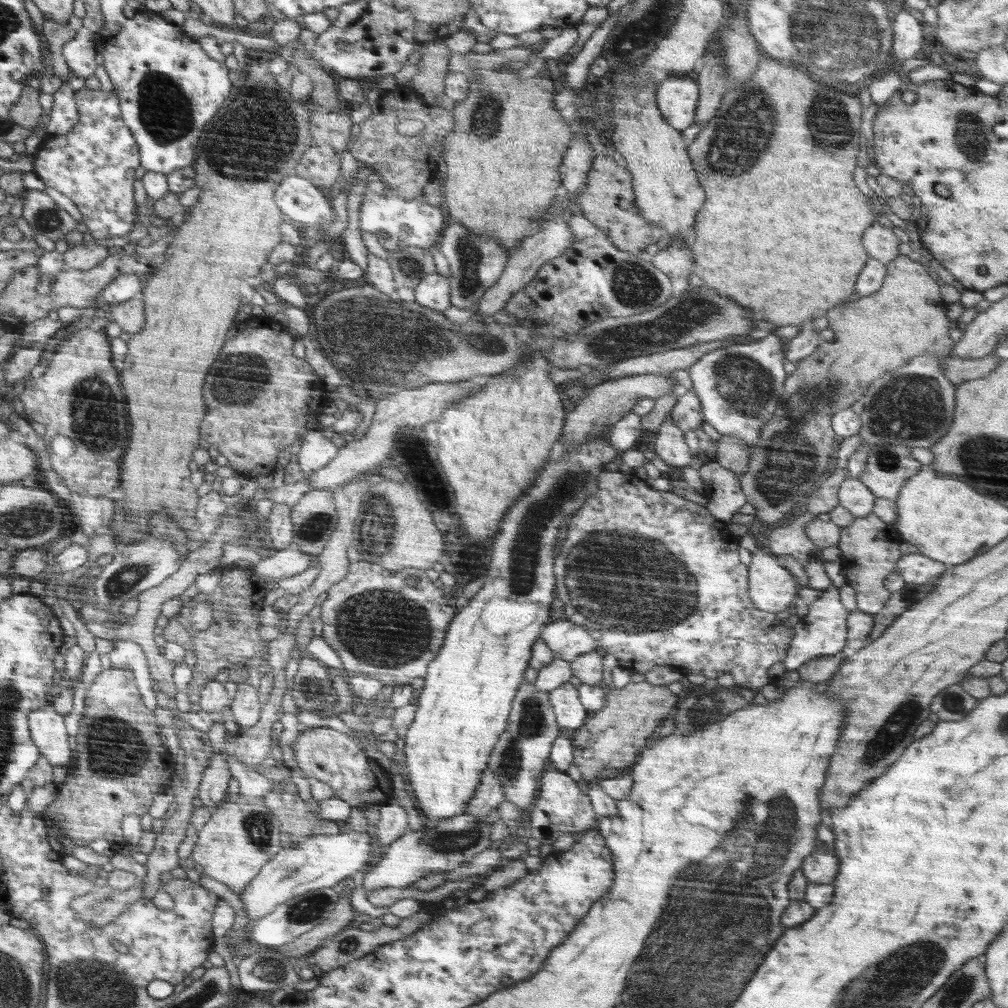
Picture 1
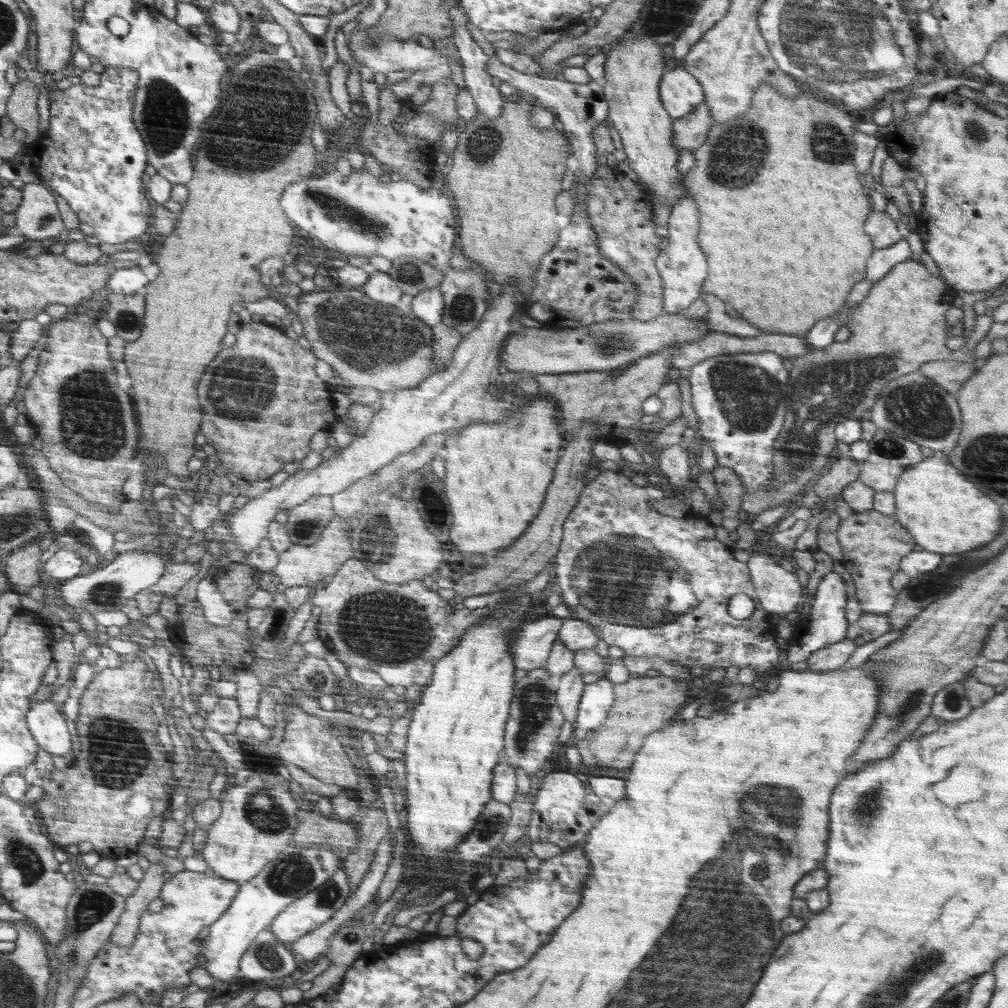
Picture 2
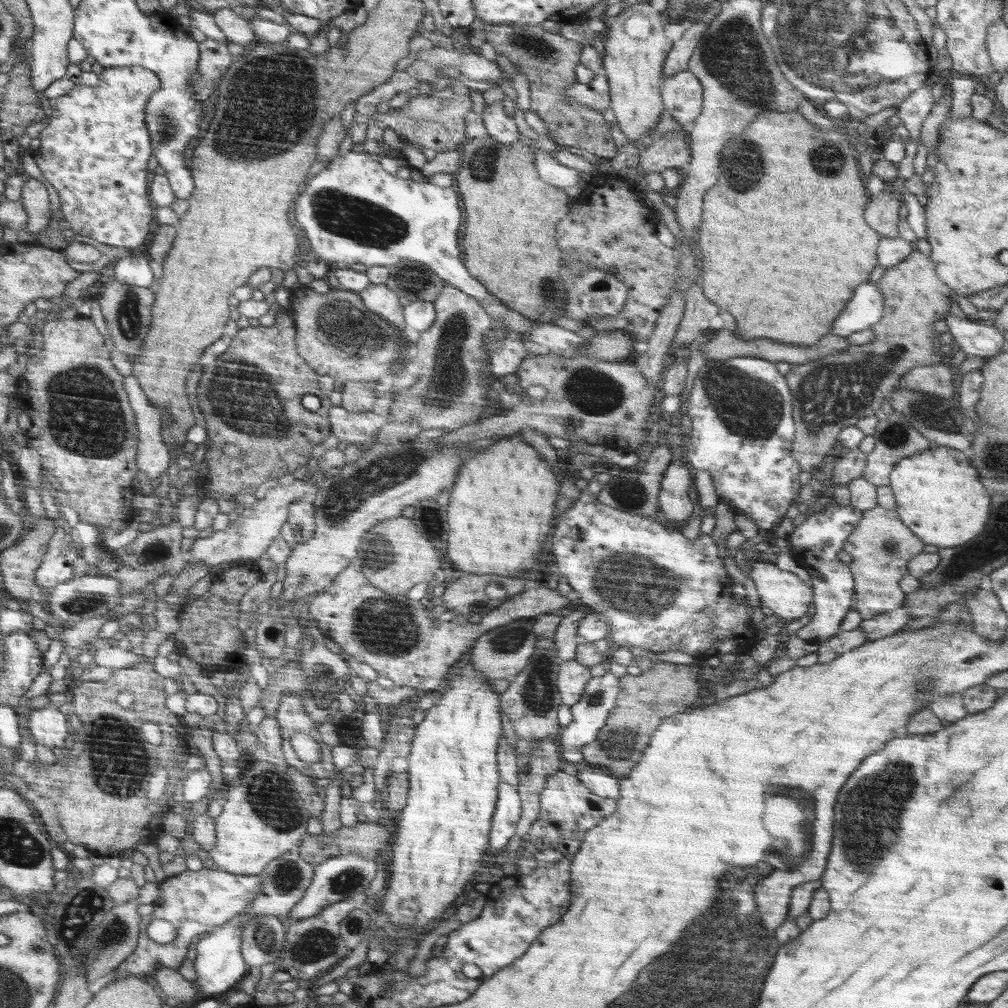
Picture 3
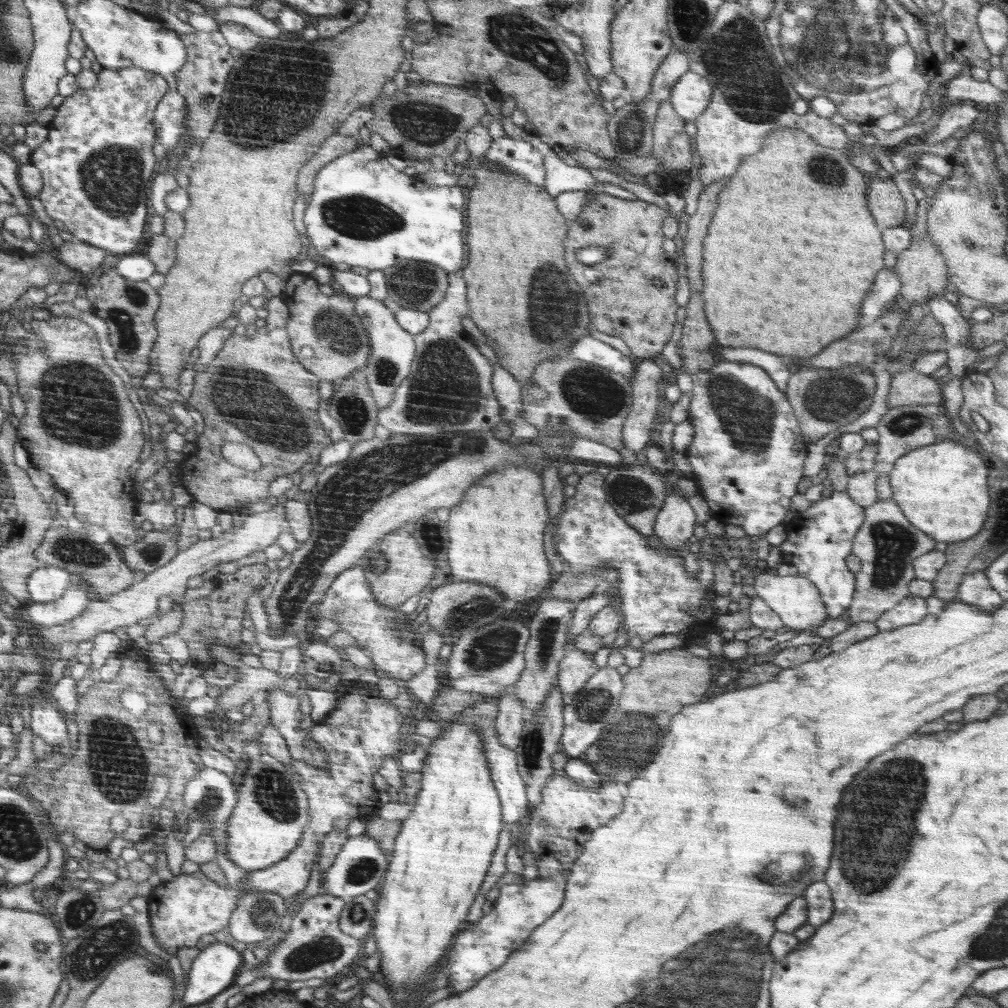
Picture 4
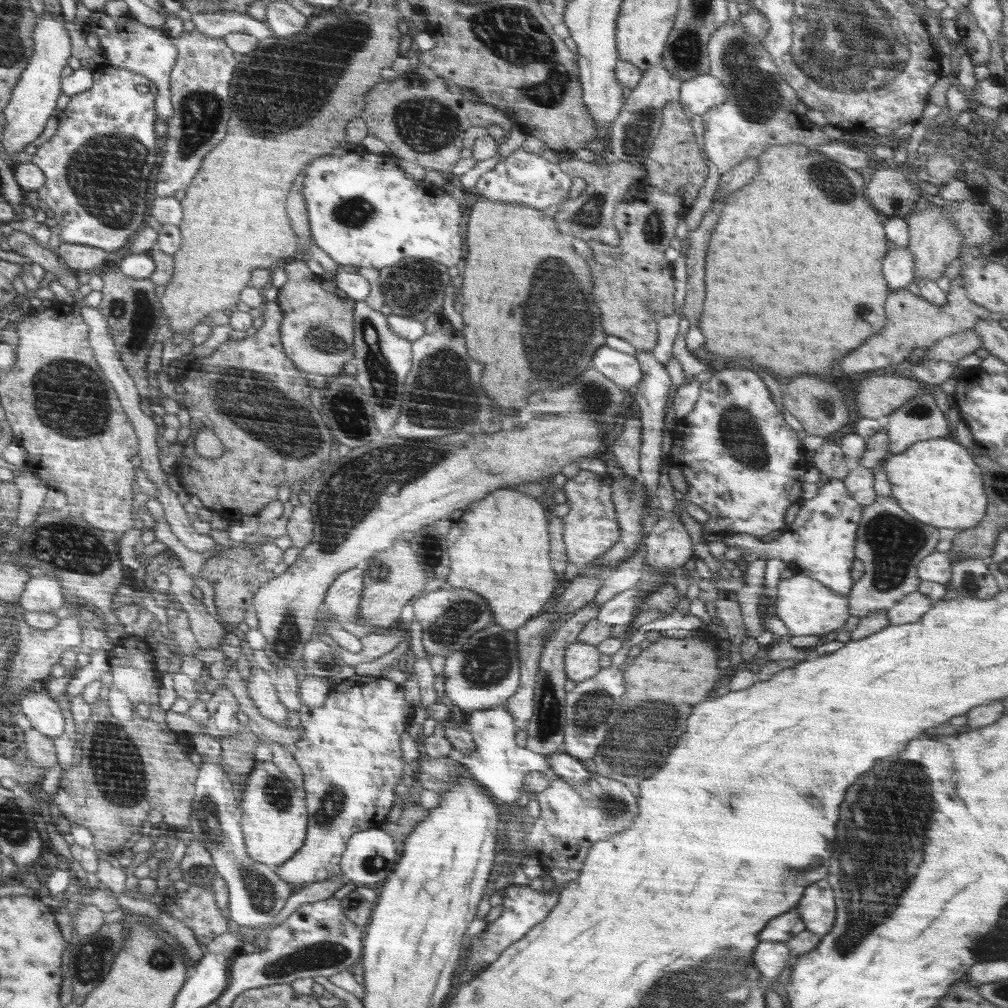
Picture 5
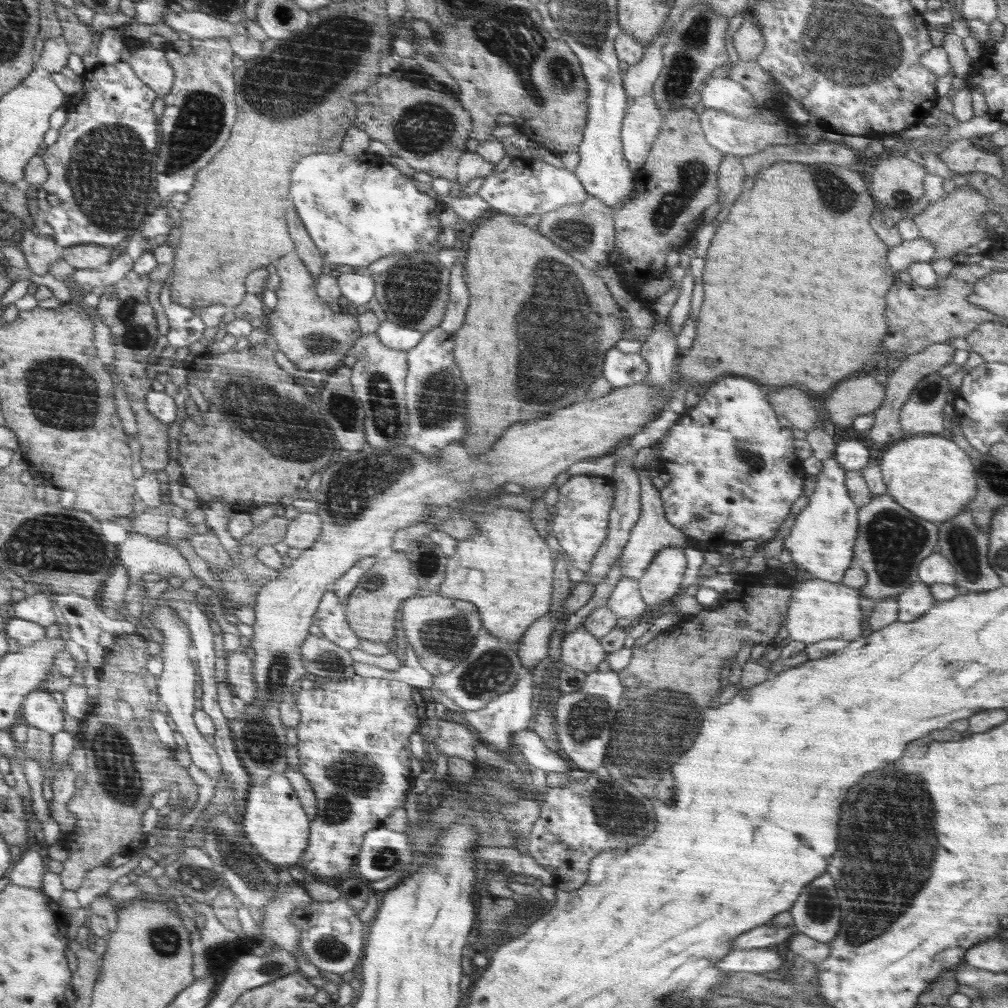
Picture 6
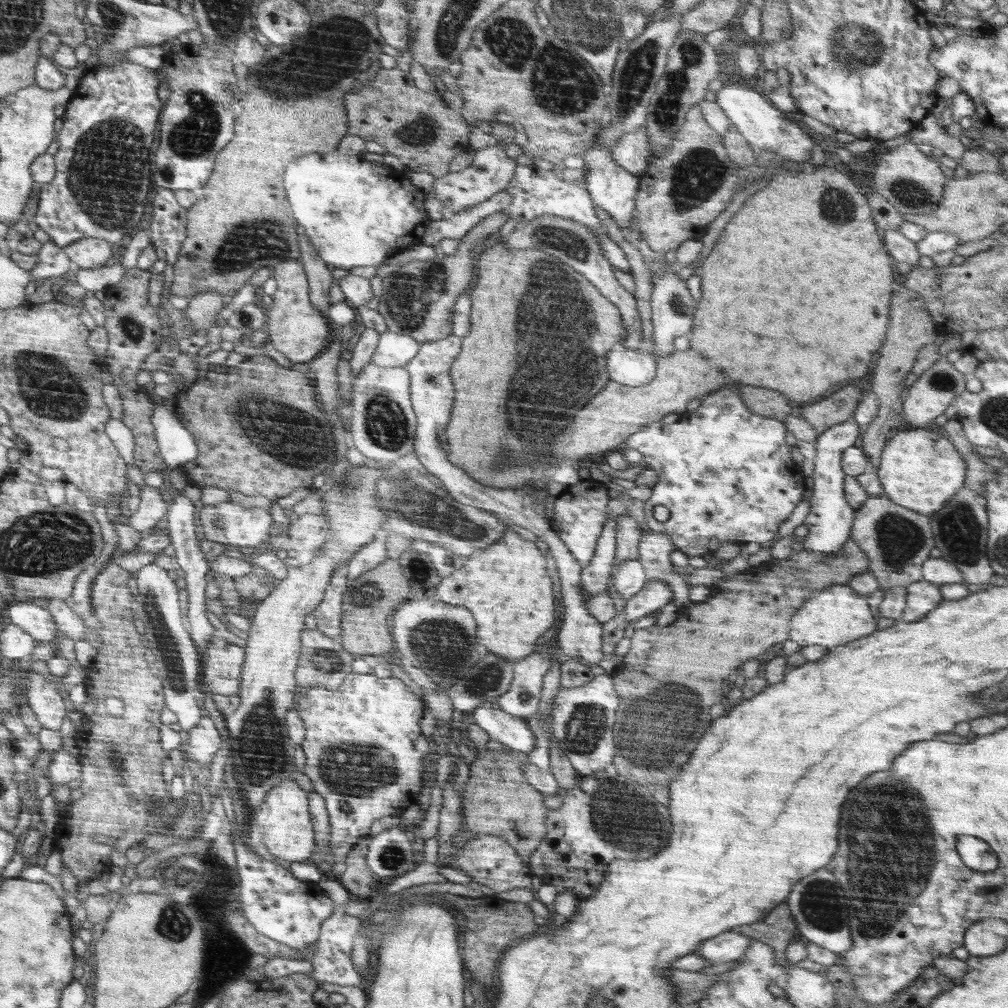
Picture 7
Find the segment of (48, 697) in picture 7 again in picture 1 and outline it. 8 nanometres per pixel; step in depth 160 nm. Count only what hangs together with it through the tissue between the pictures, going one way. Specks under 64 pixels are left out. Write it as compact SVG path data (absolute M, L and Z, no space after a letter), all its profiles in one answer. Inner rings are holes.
M51 704L37 708L30 714L31 737L34 738L39 752L54 766L64 766L70 754L66 742L66 728L62 715L54 711Z

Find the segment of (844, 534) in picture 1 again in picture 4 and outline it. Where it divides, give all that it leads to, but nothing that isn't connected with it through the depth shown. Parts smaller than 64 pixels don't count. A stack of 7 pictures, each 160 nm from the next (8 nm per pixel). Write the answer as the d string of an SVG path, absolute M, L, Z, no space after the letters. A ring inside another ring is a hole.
M890 498L865 507L865 517L855 534L852 552L861 560L852 602L845 616L852 623L875 621L903 598L911 595L908 585L915 579L913 562L934 550L937 540L920 532L905 516L898 503Z

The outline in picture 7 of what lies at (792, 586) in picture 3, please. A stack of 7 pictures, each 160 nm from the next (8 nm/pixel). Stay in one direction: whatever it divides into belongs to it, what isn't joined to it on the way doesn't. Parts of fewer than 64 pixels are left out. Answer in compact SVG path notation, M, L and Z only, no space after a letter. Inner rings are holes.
M836 584L817 592L807 598L792 615L789 622L789 639L802 647L820 644L831 649L878 631L877 621L872 616L866 597L867 595L859 595L853 588L844 584Z

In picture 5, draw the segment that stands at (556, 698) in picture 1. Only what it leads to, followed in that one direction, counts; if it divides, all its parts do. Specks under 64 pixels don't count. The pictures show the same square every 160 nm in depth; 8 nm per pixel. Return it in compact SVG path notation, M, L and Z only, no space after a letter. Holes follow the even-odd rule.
M576 641L566 649L565 674L570 682L582 682L600 670L601 652L594 645Z

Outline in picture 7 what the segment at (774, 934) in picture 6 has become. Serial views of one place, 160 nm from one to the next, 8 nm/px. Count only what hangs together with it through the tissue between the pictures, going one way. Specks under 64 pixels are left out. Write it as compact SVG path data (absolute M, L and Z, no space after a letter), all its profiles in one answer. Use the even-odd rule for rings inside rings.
M730 930L710 940L704 940L693 953L707 960L709 964L724 964L739 959L750 944L752 944L751 937Z

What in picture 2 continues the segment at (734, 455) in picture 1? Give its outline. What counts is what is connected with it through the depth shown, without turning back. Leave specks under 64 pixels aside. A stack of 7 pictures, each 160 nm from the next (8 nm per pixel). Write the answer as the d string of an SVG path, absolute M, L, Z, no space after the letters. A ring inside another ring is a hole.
M716 466L713 471L718 496L722 499L722 526L728 533L734 532L742 523L739 518L745 488L740 477L728 467Z

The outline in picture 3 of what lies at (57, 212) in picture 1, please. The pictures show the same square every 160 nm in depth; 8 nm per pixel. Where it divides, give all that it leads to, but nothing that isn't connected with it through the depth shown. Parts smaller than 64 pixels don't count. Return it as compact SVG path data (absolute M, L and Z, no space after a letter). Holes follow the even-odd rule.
M30 177L30 180L22 185L20 202L26 212L24 232L44 232L52 222L51 203L44 184Z

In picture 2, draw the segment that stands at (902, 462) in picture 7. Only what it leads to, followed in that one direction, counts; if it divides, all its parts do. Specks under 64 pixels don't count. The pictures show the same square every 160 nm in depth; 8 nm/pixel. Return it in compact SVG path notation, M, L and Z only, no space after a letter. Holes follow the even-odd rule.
M936 452L906 468L898 477L893 495L895 519L913 536L916 544L930 552L943 555L974 550L998 536L1002 526L1000 506L972 482L966 482L966 476L946 460L944 453Z

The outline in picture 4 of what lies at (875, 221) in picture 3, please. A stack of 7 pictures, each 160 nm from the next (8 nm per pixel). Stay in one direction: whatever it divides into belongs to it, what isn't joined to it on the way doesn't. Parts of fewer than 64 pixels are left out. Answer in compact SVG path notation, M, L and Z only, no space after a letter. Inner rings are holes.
M877 177L867 190L867 202L876 226L880 230L902 226L906 217L906 203L895 182Z

